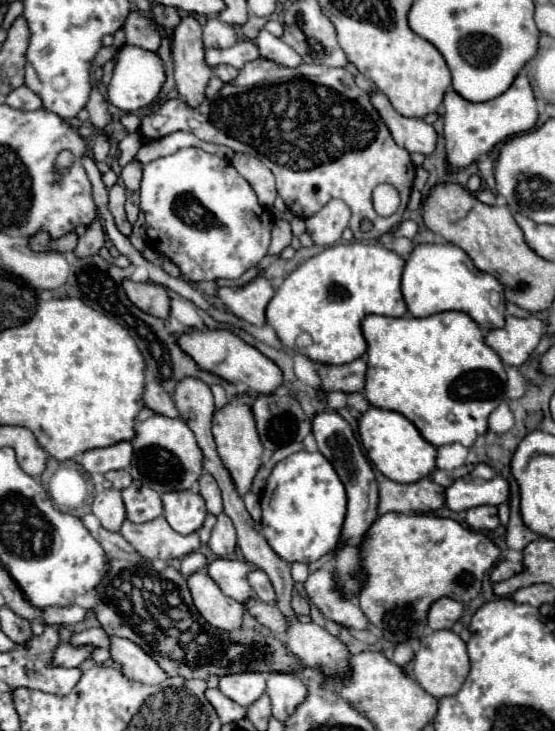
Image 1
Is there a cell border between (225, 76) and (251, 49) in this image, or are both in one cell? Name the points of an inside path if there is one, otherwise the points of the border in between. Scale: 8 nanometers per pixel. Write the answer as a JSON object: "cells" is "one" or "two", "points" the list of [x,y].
{"cells":"two","points":[[213,68],[218,67],[220,64],[225,64],[231,65],[231,67],[235,67],[235,69],[239,70]]}

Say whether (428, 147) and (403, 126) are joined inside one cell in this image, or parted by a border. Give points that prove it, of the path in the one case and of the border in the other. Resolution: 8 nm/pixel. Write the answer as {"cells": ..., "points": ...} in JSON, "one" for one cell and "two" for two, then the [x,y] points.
{"cells":"one","points":[[428,144]]}

